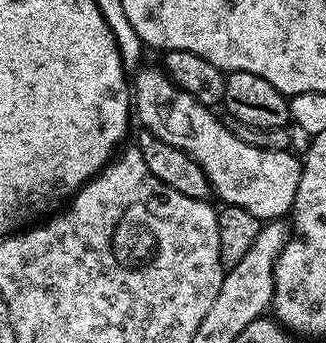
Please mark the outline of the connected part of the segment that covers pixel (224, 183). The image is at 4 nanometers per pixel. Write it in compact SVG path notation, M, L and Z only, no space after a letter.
M143 66L134 73L133 108L137 113L138 123L140 120L146 131L161 138L161 142L169 142L169 146L177 146L177 150L185 150L185 154L189 154L189 158L193 158L193 162L197 162L197 166L205 170L205 178L209 178L212 193L216 197L219 195L224 205L241 206L241 210L249 210L249 214L253 214L261 222L278 220L290 213L303 173L300 157L298 155L295 157L294 151L269 150L249 146L249 142L241 142L241 138L235 137L223 125L218 115L215 117L216 113L212 109L178 88L159 66L155 68Z

